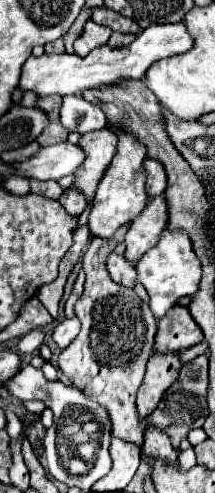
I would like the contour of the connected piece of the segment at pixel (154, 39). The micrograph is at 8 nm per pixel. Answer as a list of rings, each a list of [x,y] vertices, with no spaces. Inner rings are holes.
[[[183,22],[179,24],[153,24],[145,28],[133,44],[121,50],[113,50],[109,46],[101,46],[87,54],[85,58],[75,56],[75,54],[59,54],[59,56],[29,56],[25,66],[21,68],[21,78],[19,78],[19,90],[23,92],[35,92],[39,98],[43,96],[65,96],[65,94],[81,94],[83,90],[97,88],[97,86],[107,86],[125,78],[143,78],[149,66],[157,60],[175,56],[175,54],[185,54],[193,48],[193,38],[187,34],[187,28]]]

